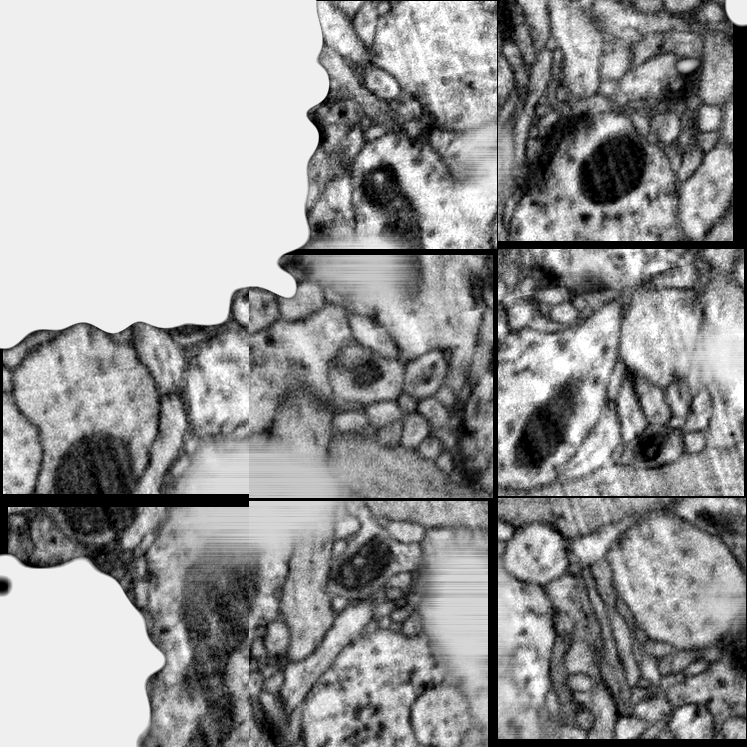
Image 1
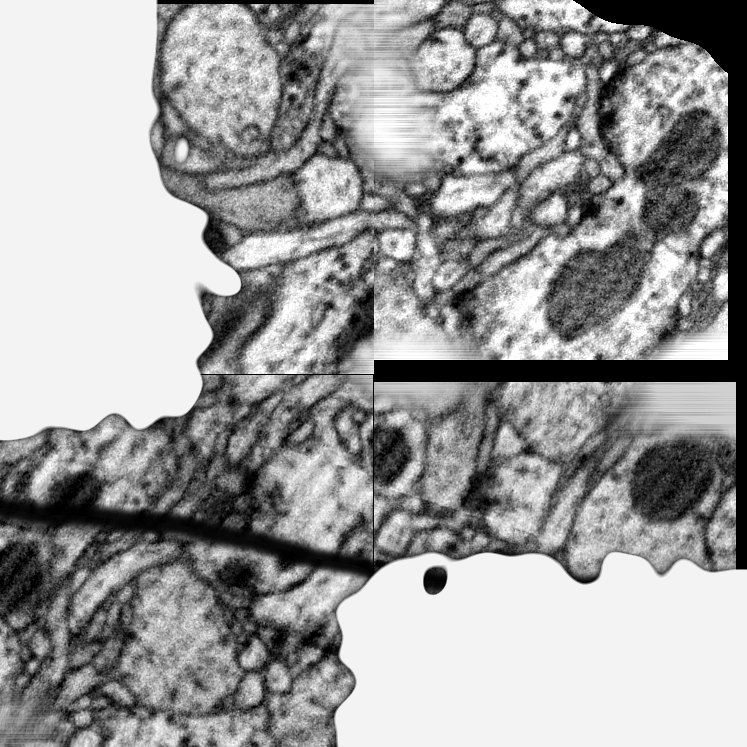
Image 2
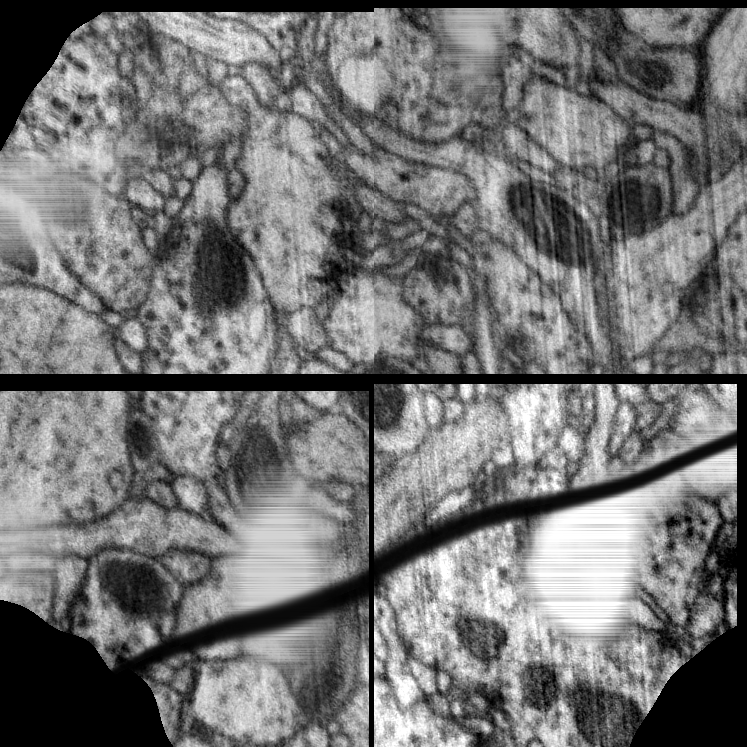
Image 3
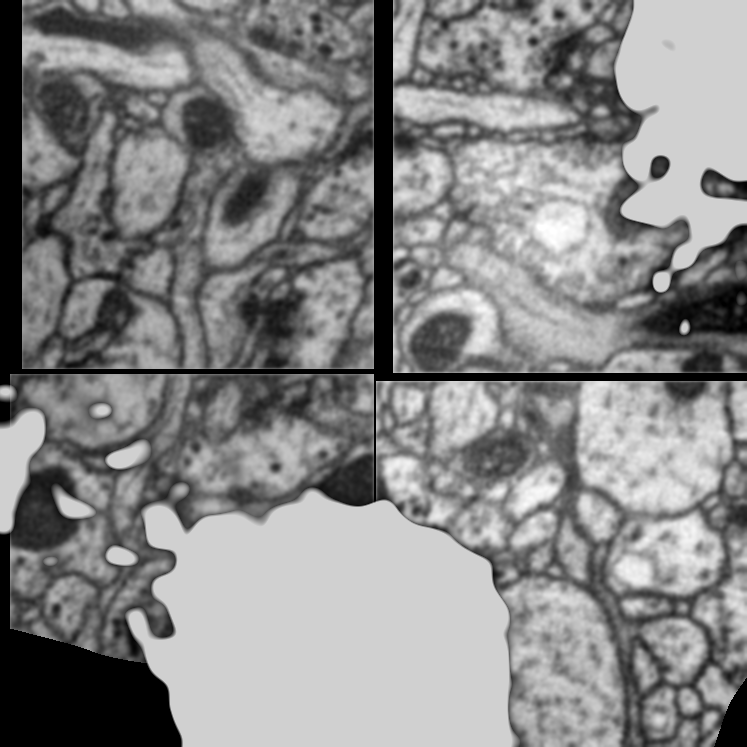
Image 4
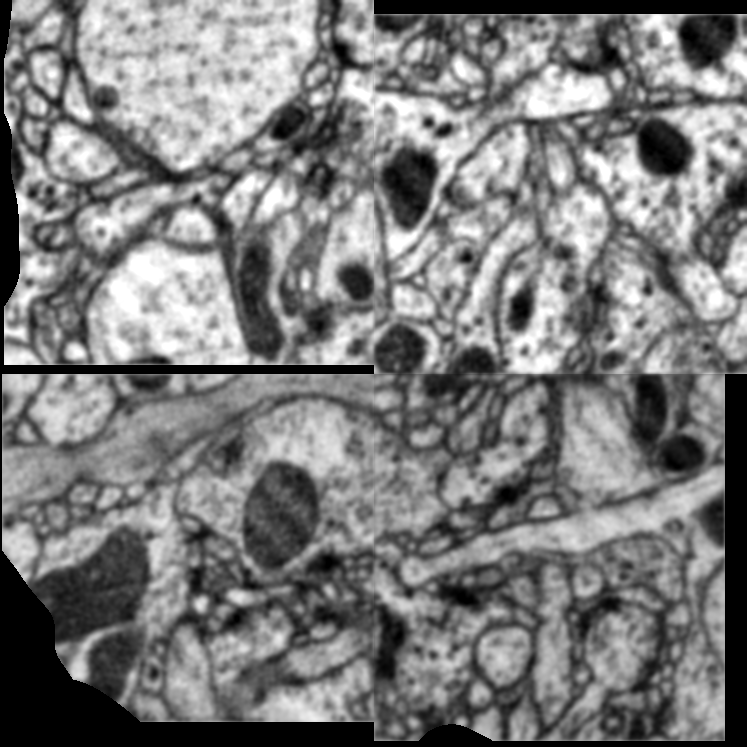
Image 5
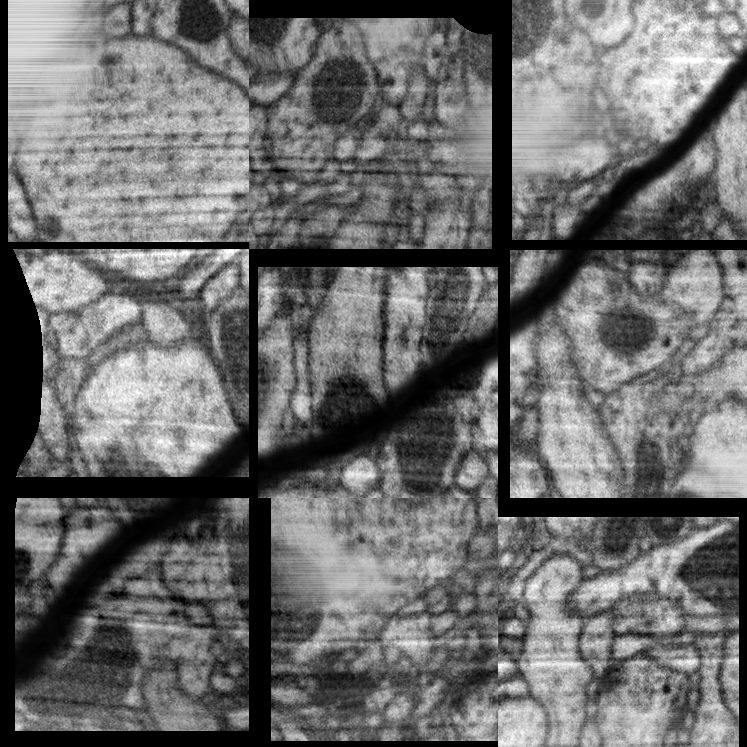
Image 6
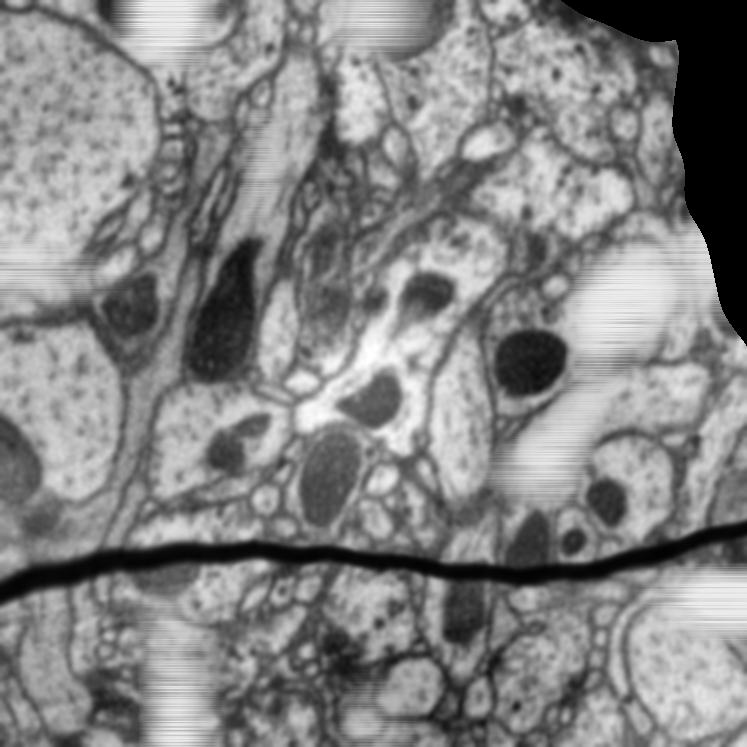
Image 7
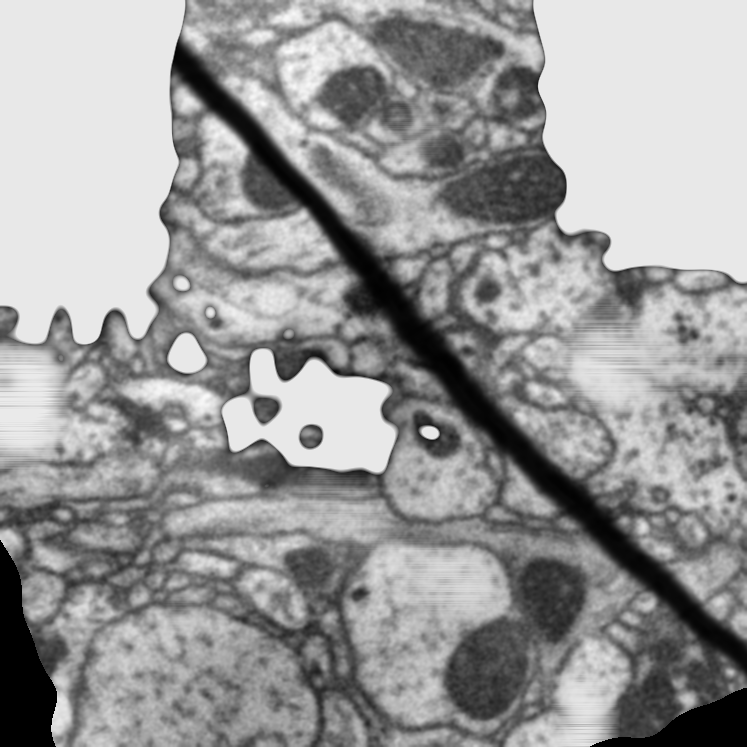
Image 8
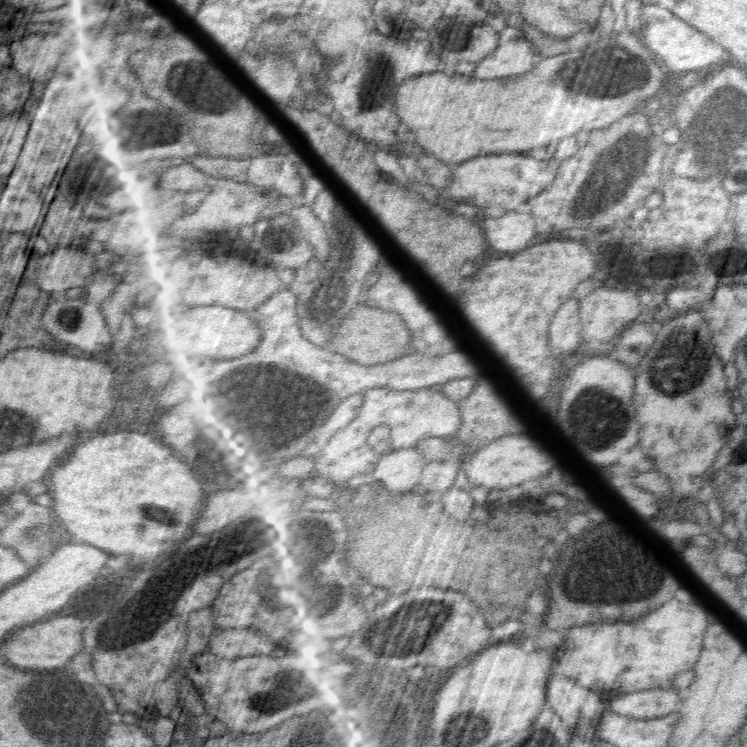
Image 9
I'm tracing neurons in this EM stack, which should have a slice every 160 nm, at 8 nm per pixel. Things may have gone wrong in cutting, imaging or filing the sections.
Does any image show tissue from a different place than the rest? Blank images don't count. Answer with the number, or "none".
9

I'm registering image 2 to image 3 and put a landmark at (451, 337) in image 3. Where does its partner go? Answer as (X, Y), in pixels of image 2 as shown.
(340, 396)

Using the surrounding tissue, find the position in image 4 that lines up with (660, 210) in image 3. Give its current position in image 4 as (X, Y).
(203, 98)

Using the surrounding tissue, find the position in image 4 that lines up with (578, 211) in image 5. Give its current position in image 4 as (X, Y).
(220, 392)

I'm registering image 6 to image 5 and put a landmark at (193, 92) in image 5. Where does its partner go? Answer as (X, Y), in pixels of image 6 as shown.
(149, 211)

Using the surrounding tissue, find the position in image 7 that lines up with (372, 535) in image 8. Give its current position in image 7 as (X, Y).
(151, 362)

